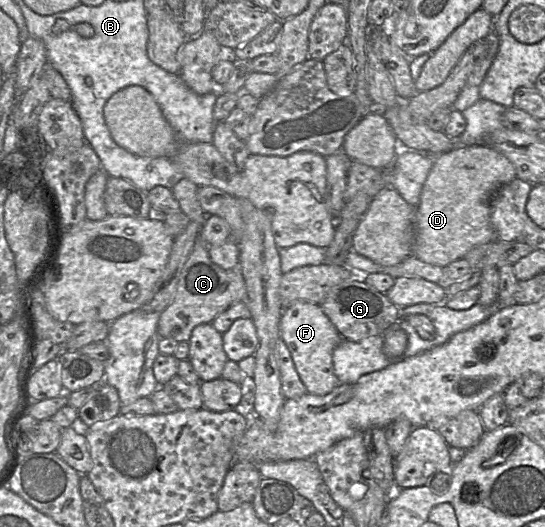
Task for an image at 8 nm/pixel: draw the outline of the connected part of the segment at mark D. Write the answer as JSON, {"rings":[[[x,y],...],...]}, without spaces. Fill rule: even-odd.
{"rings":[[[486,144],[461,146],[436,156],[415,209],[412,255],[445,267],[463,258],[472,247],[496,240],[490,221],[491,201],[500,187],[515,178],[509,159]]]}

